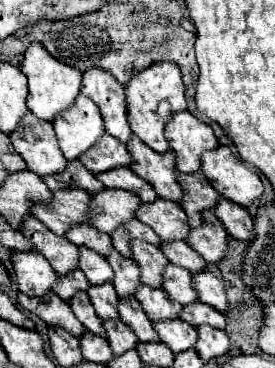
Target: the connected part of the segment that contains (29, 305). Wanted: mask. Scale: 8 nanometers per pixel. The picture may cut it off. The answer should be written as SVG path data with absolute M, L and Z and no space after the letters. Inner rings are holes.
M19 293L19 303L23 309L41 317L47 325L63 327L75 337L81 337L85 333L85 325L75 317L75 313L71 313L69 303L59 299L55 293L45 295L45 297L27 297Z

